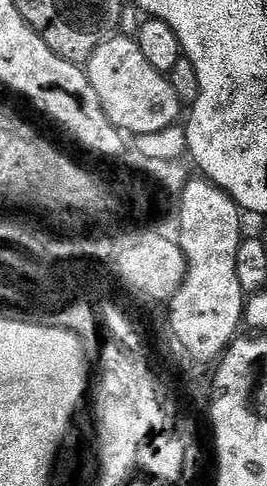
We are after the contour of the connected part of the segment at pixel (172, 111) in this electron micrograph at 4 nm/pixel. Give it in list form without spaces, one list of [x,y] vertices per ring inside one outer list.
[[[110,36],[103,44],[99,44],[96,52],[90,56],[87,63],[87,73],[95,92],[101,101],[103,112],[116,124],[117,129],[129,136],[139,134],[163,132],[168,126],[176,126],[179,117],[183,114],[183,103],[169,77],[159,73],[155,68],[151,68],[147,56],[139,48],[139,44],[132,37]]]

